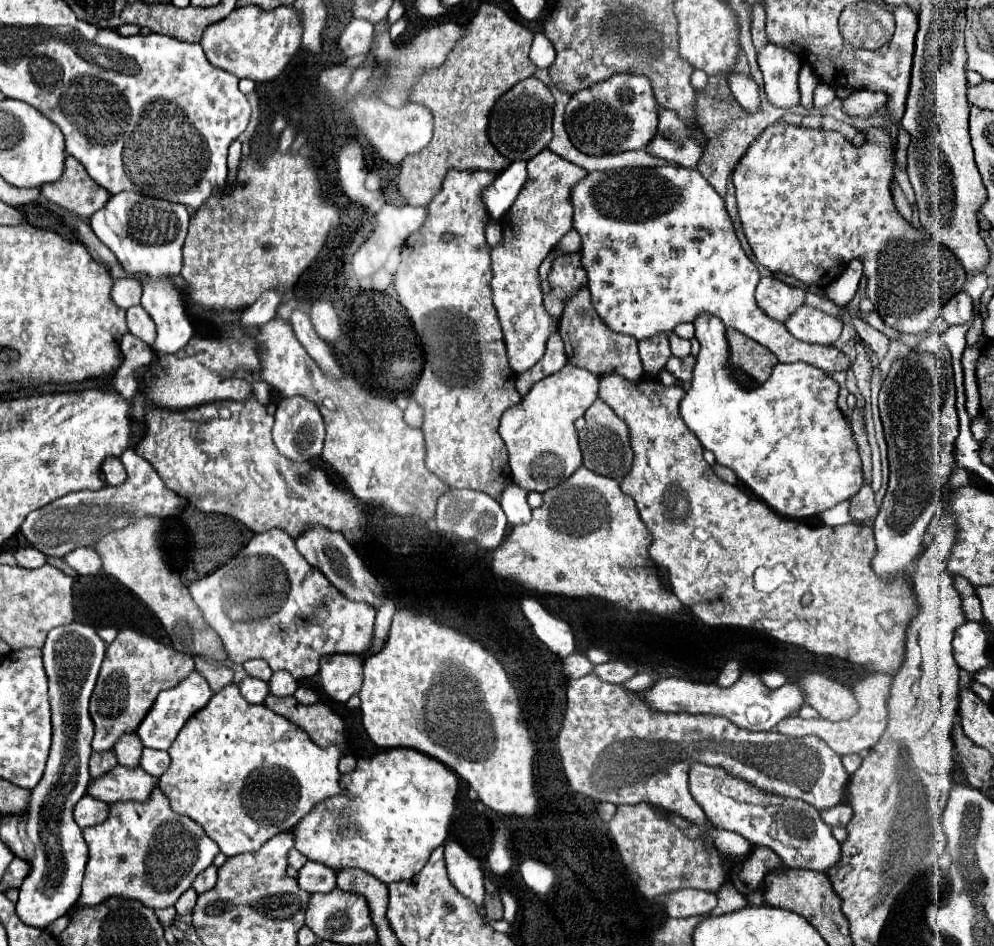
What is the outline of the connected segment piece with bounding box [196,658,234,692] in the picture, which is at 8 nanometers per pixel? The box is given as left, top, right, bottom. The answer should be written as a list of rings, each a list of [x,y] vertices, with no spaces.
[[[196,658],[196,670],[208,680],[208,684],[214,692],[220,692],[224,686],[232,684],[234,672],[232,672],[232,668],[228,668],[224,664],[214,664],[214,662]]]

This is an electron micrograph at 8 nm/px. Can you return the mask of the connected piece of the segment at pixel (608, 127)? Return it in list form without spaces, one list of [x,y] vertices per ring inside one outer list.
[[[614,74],[592,88],[572,94],[564,122],[572,144],[580,152],[590,156],[618,154],[644,148],[652,140],[658,124],[658,104],[648,78],[638,74]]]

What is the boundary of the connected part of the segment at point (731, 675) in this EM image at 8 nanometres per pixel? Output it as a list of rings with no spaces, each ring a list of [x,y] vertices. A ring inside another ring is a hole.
[[[730,660],[730,662],[722,668],[722,672],[720,672],[720,676],[718,676],[718,684],[720,684],[720,686],[732,686],[738,678],[740,678],[738,662]]]

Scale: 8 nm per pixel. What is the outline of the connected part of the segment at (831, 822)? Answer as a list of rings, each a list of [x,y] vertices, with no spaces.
[[[836,804],[834,808],[822,810],[820,814],[828,826],[846,826],[852,818],[852,808],[848,804]]]

